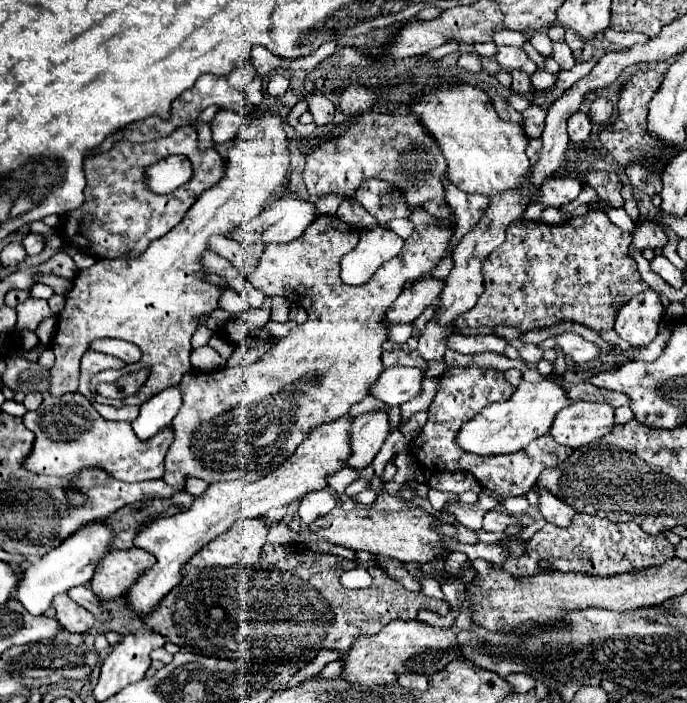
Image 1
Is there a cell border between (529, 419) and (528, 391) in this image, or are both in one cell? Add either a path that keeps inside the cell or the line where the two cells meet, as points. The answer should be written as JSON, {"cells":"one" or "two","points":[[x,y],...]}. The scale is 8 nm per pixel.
{"cells":"one","points":[[524,405]]}

